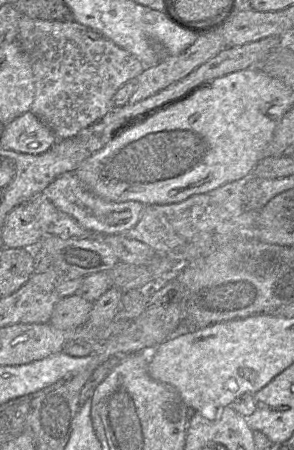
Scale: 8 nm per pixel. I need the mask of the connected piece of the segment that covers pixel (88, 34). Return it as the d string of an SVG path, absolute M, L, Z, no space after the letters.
M22 16L16 42L27 56L34 76L35 97L30 111L45 123L58 139L72 137L105 116L113 108L112 99L118 89L145 70L145 66L134 55L101 33L74 20L41 20Z

